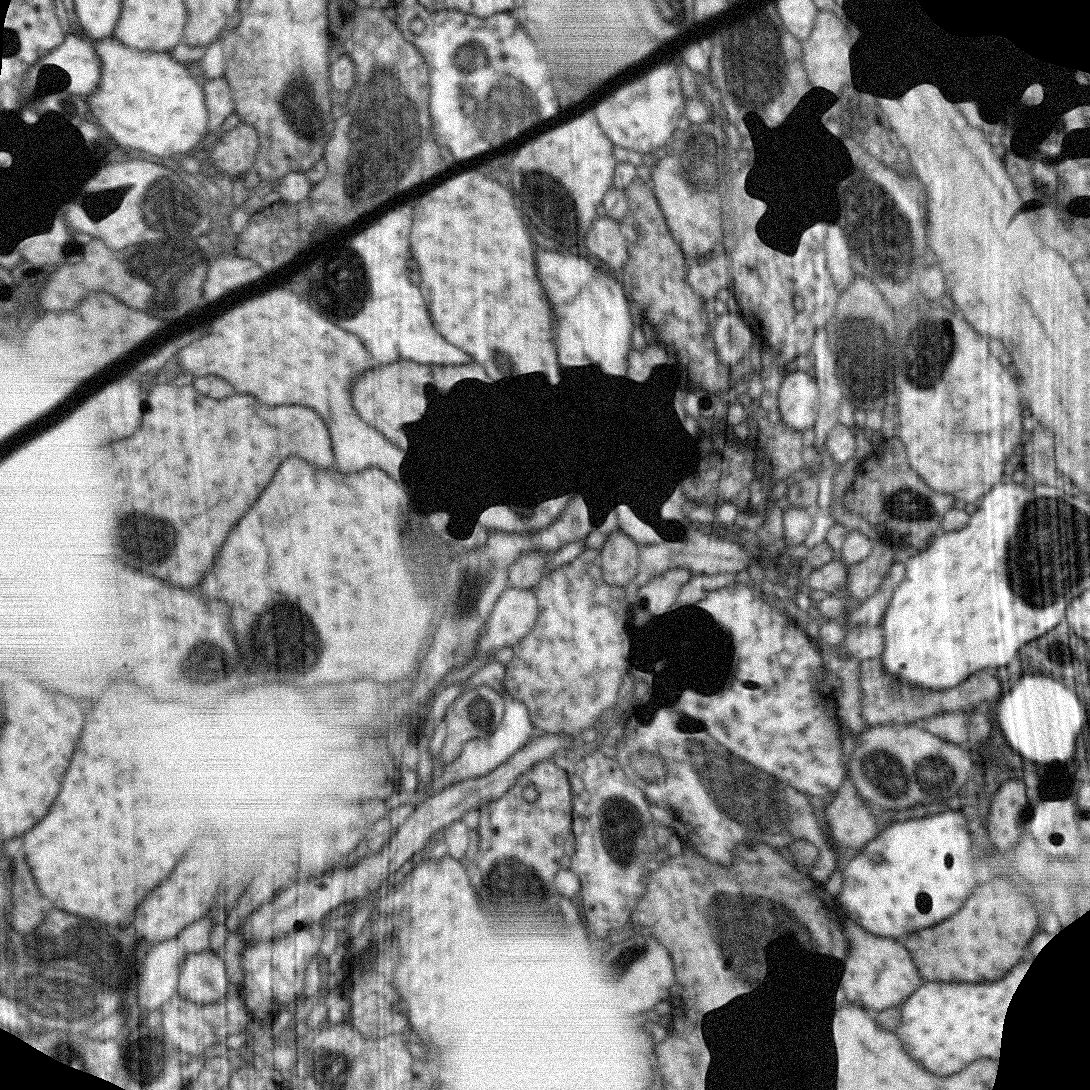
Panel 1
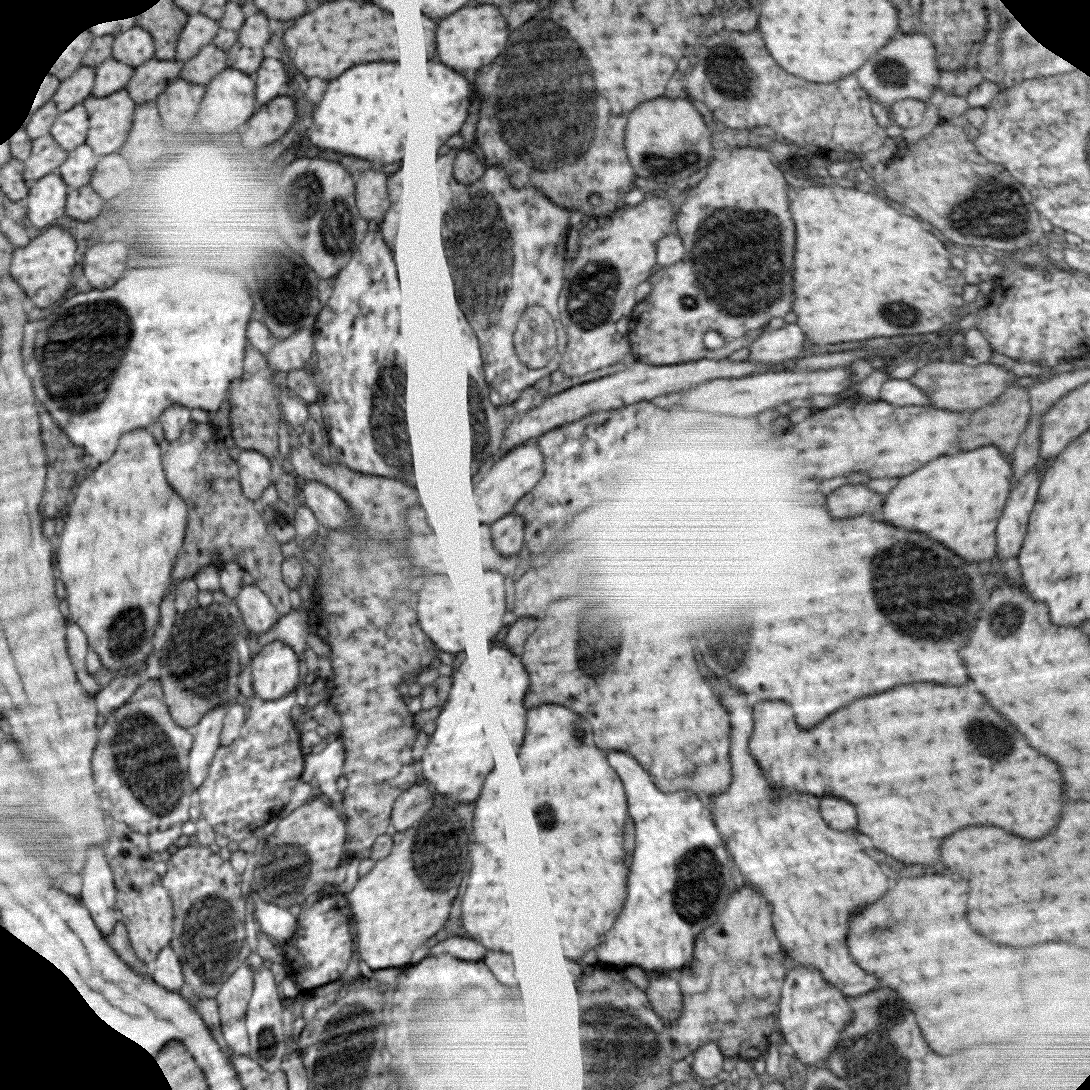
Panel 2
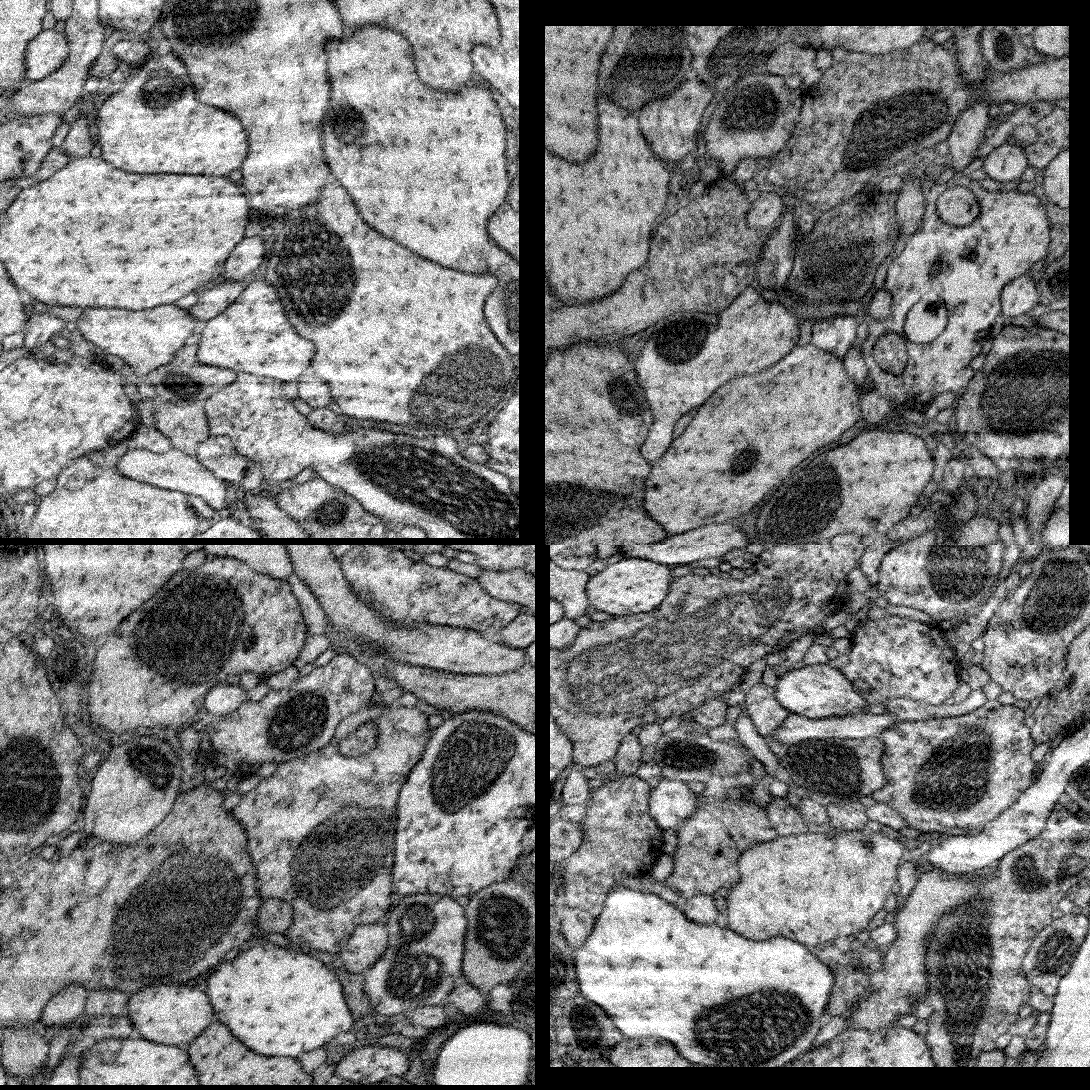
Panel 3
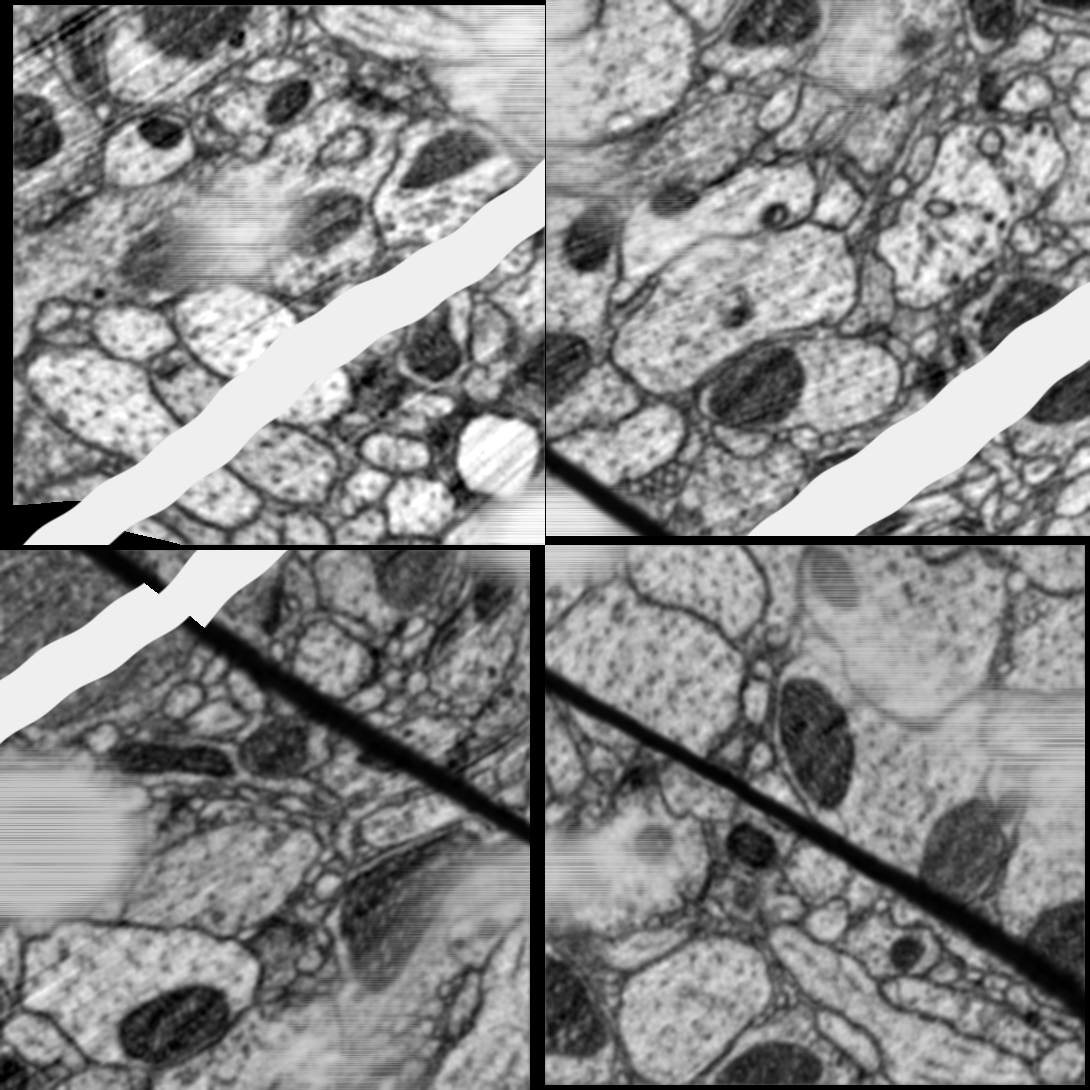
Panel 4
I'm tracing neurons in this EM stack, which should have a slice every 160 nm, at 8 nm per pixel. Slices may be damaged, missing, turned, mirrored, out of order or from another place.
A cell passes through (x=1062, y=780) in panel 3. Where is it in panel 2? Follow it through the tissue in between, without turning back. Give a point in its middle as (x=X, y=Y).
(x=97, y=895)

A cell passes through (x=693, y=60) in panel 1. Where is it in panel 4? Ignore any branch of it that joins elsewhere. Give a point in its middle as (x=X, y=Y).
(x=1075, y=497)

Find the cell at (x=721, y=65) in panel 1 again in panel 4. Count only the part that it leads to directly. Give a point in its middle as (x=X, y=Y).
(x=467, y=662)

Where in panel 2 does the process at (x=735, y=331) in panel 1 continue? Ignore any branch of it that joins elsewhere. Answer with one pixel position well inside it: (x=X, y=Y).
(x=327, y=765)

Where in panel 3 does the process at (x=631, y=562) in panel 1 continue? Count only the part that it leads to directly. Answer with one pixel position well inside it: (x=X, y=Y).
(x=527, y=629)

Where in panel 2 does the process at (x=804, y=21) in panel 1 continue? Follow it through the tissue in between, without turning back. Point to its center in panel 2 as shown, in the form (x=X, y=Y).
(x=167, y=969)

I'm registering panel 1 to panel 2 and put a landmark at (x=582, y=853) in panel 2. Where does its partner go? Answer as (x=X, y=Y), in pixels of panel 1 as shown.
(x=452, y=260)

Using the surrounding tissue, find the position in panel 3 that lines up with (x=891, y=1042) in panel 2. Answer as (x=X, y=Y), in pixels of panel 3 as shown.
(x=640, y=79)

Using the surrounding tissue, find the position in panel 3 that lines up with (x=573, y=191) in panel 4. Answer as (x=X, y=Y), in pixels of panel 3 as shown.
(x=599, y=317)

